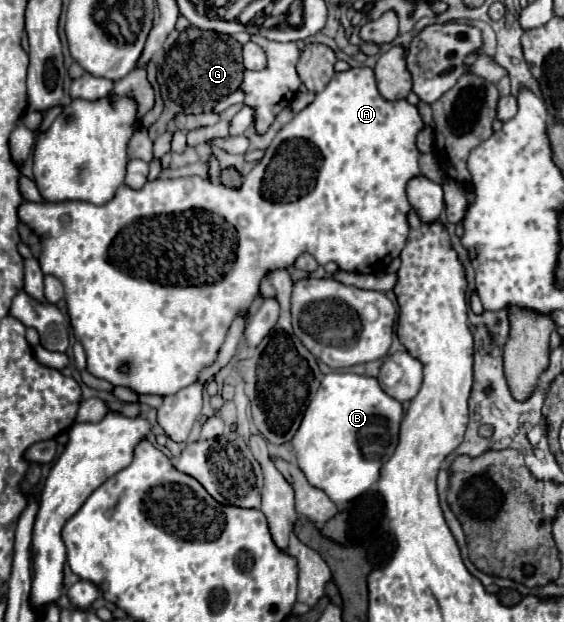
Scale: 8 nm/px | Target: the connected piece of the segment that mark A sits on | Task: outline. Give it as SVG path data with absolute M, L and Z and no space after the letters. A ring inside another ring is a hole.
M369 67L347 69L343 73L335 73L331 83L321 93L315 95L313 103L307 105L301 113L297 113L293 121L277 133L277 137L265 151L265 157L257 163L257 167L249 171L249 175L243 179L243 187L239 189L225 187L219 181L207 181L201 177L179 177L179 179L155 179L151 183L145 183L143 189L131 189L127 185L121 185L115 197L105 205L93 205L85 201L63 201L63 203L29 203L27 201L23 203L19 207L19 219L27 223L43 239L43 251L39 257L39 265L43 273L51 273L59 277L65 285L67 315L71 319L75 339L79 339L85 347L87 371L99 379L109 381L111 385L129 387L135 393L161 395L161 397L173 395L179 389L191 385L191 381L195 381L195 377L199 377L199 373L207 369L207 365L215 363L215 357L219 355L219 349L225 341L231 321L235 321L239 313L251 307L251 301L259 293L259 281L269 269L289 267L295 263L299 253L307 251L317 259L319 265L335 261L339 269L343 271L373 273L373 275L381 273L395 257L399 257L407 241L407 235L409 235L407 213L411 205L405 195L405 185L411 177L419 173L419 165L417 165L419 151L415 147L415 137L421 127L423 127L423 121L421 121L417 107L409 105L407 101L389 103L379 95L373 69ZM63 217L67 217L69 221L65 223ZM125 361L133 365L133 371L127 375L119 373L119 367Z

